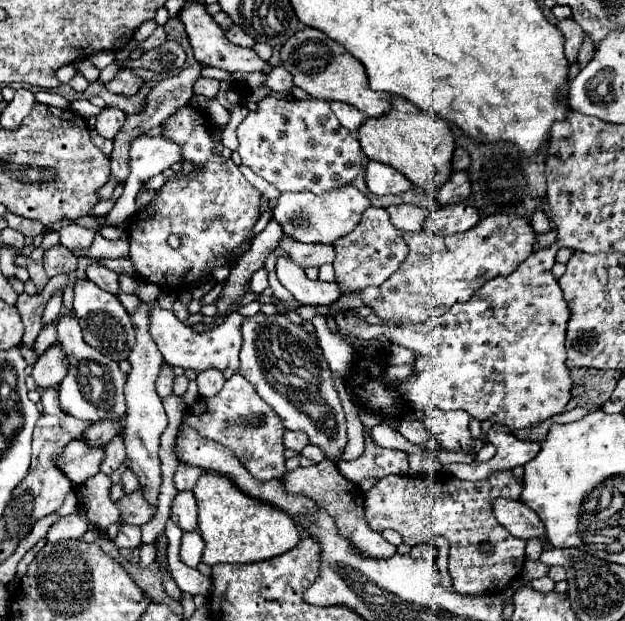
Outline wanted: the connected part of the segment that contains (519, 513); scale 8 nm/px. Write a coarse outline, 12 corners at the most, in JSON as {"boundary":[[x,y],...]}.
{"boundary":[[495,499],[493,515],[519,539],[545,539],[543,521],[521,501]]}

